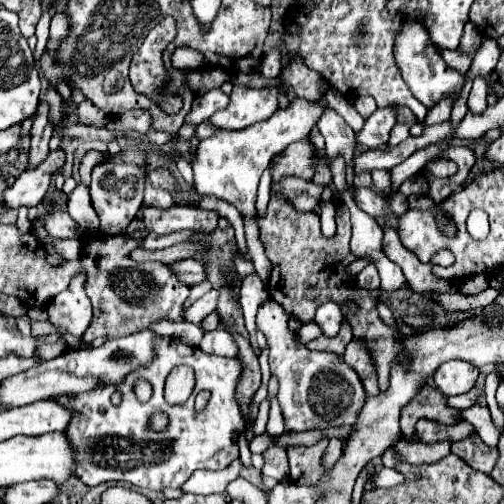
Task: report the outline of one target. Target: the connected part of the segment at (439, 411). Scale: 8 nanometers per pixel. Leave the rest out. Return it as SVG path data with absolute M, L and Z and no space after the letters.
M424 385L416 397L402 407L400 413L400 427L402 427L402 435L408 441L414 441L416 437L416 423L420 419L428 419L434 423L442 423L442 425L456 425L462 421L460 411L452 409L446 405L446 397L430 385Z

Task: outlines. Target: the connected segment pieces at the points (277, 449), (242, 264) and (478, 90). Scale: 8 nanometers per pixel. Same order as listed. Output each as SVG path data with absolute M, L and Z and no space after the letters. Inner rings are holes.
M268 445L268 449L262 453L264 457L264 467L262 467L262 475L266 477L274 477L276 481L282 481L288 477L288 457L286 457L286 449L280 445Z
M234 253L232 255L232 261L234 261L234 269L244 277L244 275L248 275L248 273L252 273L254 271L254 265L250 263L250 261L244 261L238 253Z
M476 75L470 97L468 97L468 109L472 113L482 113L486 109L486 93L488 93L488 87L486 87L484 77Z

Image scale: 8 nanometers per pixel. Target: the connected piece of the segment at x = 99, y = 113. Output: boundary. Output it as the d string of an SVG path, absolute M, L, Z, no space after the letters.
M84 99L80 105L78 105L78 117L84 125L98 125L102 127L106 123L106 115L102 109L98 109L90 99Z

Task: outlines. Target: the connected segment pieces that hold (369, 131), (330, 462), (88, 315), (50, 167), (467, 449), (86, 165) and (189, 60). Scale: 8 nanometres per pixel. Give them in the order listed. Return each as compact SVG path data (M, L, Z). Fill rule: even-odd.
M394 107L374 111L366 121L364 127L356 133L356 145L364 149L378 149L388 143L390 129L396 123Z
M333 437L329 440L328 447L326 449L326 458L323 459L324 468L331 468L338 461L337 458L341 456L343 441L340 438Z
M78 273L76 277L72 277L68 289L58 293L48 305L48 321L62 333L82 337L92 321L92 305L84 291L84 283L86 275Z
M50 151L50 155L34 169L26 169L12 187L2 193L2 205L6 209L34 207L46 195L52 175L64 165L64 151Z
M470 435L462 441L452 441L452 453L482 473L490 473L498 457L498 449L490 449L478 435Z
M90 151L90 153L86 153L84 155L84 159L82 159L82 163L80 163L80 175L82 175L82 183L90 183L90 173L92 173L92 169L96 167L96 165L100 165L104 161L104 155L102 153L98 153L98 151Z
M181 47L174 51L171 57L172 65L178 68L202 67L202 54L187 47Z

